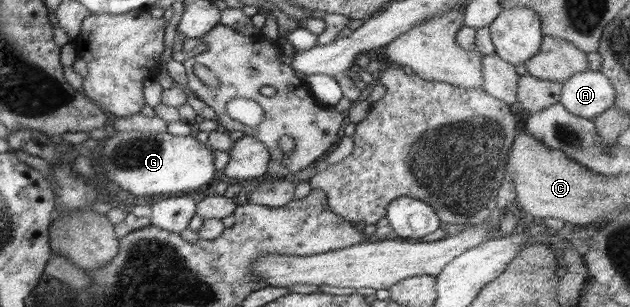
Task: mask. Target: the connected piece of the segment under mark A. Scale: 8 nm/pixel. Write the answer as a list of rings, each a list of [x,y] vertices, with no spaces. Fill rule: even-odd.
[[[588,70],[573,74],[562,84],[558,103],[575,116],[592,119],[611,107],[614,100],[608,78]]]

